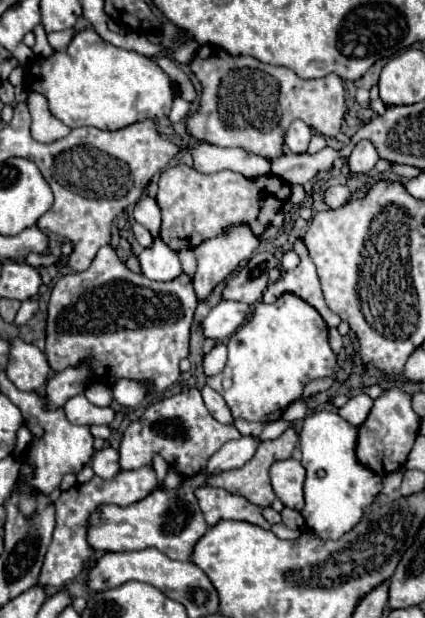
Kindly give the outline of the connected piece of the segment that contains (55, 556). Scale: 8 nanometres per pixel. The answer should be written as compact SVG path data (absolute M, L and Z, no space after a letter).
M141 467L141 469L135 469L135 471L121 471L111 481L101 479L101 477L93 477L91 481L87 481L83 485L77 483L69 491L63 491L61 497L55 501L55 521L57 523L55 523L55 531L53 531L53 541L51 541L47 555L45 555L45 563L43 563L43 569L41 569L39 583L59 589L67 581L71 581L71 579L75 579L77 575L83 573L87 561L93 555L93 547L87 543L89 517L101 505L127 507L127 505L133 505L133 503L145 499L155 489L159 489L159 483L157 483L153 467Z

